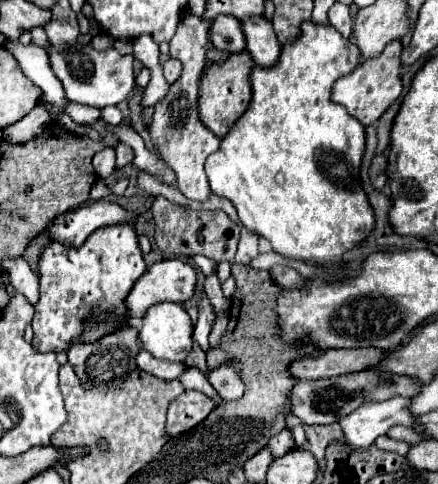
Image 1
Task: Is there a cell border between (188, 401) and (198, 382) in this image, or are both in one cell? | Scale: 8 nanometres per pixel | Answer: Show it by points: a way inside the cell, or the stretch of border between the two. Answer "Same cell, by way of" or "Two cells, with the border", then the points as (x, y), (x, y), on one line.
Two cells, with the border (184, 390), (196, 390), (197, 392), (202, 392), (205, 396), (210, 397), (212, 401), (216, 403), (216, 406)

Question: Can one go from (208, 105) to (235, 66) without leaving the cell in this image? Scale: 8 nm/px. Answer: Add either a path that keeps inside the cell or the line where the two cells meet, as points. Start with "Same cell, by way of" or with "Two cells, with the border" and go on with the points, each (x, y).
Same cell, by way of (211, 81)

